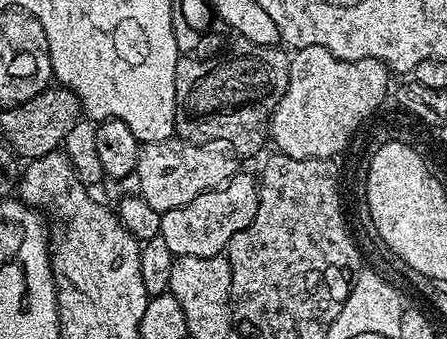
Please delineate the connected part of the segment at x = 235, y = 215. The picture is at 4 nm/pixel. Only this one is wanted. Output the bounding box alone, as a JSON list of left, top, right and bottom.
[161,173,259,257]

